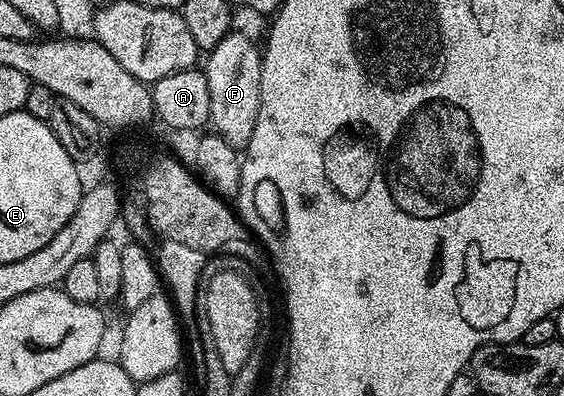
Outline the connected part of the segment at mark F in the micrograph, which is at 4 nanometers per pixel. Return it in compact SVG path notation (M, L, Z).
M233 29L206 56L205 74L209 81L209 120L214 134L220 135L229 145L236 149L246 149L253 137L253 125L257 125L257 109L261 105L261 65L263 57L260 44L254 43L247 35L242 35L239 29Z

